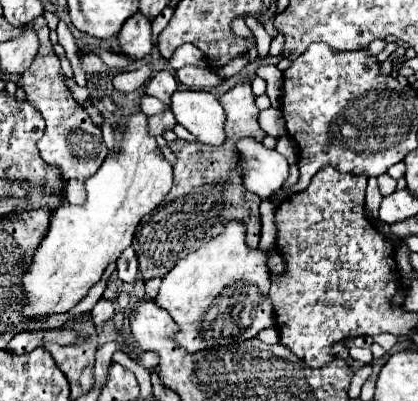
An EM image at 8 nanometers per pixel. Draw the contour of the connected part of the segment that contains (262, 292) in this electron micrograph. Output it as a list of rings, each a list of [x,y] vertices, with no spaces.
[[[237,219],[227,221],[221,235],[213,237],[205,245],[201,245],[197,251],[189,253],[185,259],[181,259],[161,281],[157,305],[167,309],[167,313],[173,317],[173,321],[181,327],[181,331],[175,335],[177,345],[191,351],[211,349],[213,345],[229,345],[245,339],[257,337],[259,331],[275,325],[275,311],[269,301],[269,287],[271,287],[271,275],[267,267],[269,253],[263,253],[261,249],[251,249],[245,243],[245,225]]]

